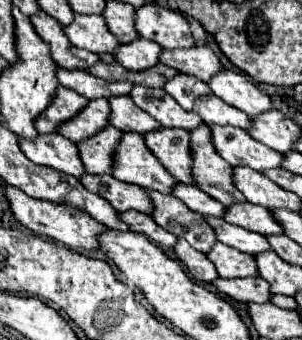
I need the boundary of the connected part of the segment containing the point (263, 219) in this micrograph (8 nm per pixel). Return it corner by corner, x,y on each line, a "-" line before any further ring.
237,204
237,206
229,206
227,208
229,214
225,214
225,220
231,224
237,224
245,230
251,232
259,232
263,236
273,236
273,234
285,234
283,226
275,220
275,216
271,214
271,210
265,210
261,206
255,204

